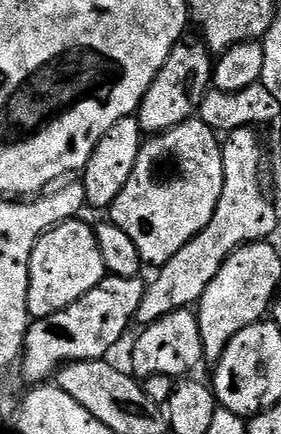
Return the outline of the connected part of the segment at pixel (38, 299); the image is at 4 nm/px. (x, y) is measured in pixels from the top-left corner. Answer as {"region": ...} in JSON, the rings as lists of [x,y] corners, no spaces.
{"region":[[[77,218],[56,225],[49,232],[45,232],[44,237],[34,246],[28,267],[28,314],[32,320],[41,320],[58,314],[58,310],[66,310],[66,306],[78,302],[82,294],[94,290],[94,286],[103,282],[106,273],[102,254],[98,254],[96,229],[91,223],[83,224],[82,221],[83,219]]]}

